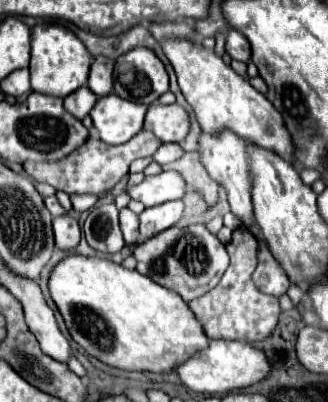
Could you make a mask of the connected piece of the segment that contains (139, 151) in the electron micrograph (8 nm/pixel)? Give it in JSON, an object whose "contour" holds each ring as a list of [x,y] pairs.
{"contour":[[[142,130],[140,134],[136,134],[136,138],[132,138],[132,142],[124,142],[124,146],[108,146],[106,142],[100,142],[100,138],[90,136],[78,150],[58,162],[28,160],[22,164],[22,168],[30,178],[46,182],[66,194],[100,194],[102,190],[112,190],[128,174],[128,166],[134,160],[152,156],[160,144],[162,142],[150,130]]]}

